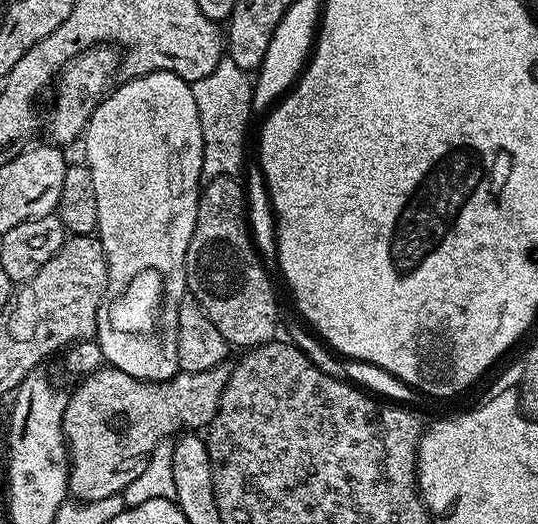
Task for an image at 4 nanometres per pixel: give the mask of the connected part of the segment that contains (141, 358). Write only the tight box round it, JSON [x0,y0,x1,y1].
[84,71,204,381]

